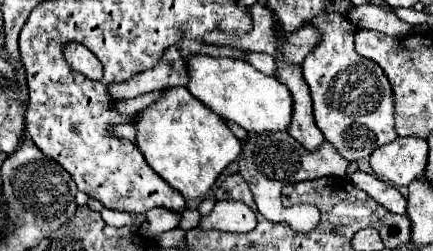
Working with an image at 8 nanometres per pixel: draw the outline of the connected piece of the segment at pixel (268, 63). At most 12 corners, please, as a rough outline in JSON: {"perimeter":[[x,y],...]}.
{"perimeter":[[244,52],[242,60],[274,76],[276,62],[270,54]]}

